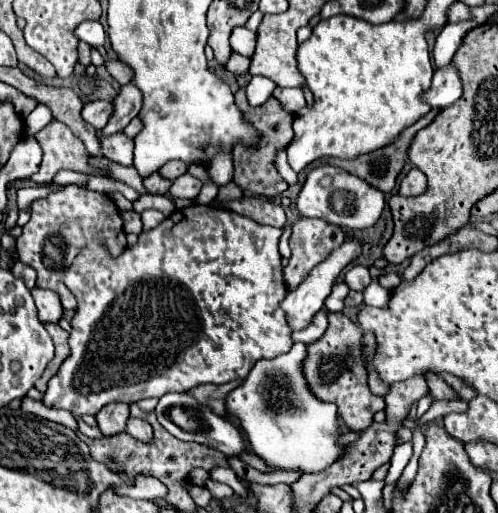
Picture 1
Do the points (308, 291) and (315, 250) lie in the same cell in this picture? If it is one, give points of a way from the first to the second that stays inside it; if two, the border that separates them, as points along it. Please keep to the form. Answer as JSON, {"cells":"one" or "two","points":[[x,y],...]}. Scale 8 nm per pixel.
{"cells":"two","points":[[288,291],[293,291],[297,286],[300,286],[303,280],[309,277],[313,268],[316,268],[337,248],[340,248],[347,238]]}

